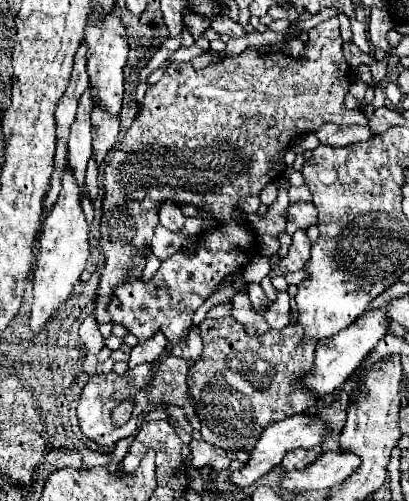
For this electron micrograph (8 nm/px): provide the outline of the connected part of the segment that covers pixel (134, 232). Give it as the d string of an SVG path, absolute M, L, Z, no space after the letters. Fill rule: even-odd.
M332 16L330 20L320 22L308 36L310 40L300 58L292 58L284 52L254 52L248 48L238 56L226 56L202 70L194 70L190 64L170 64L164 70L164 76L148 88L136 120L130 130L126 130L116 152L110 152L110 158L104 162L100 248L106 264L96 294L98 306L94 316L98 322L110 322L108 306L114 290L124 282L142 276L146 248L158 226L158 210L162 202L172 200L176 206L194 204L196 208L210 212L218 222L236 220L236 224L248 226L246 214L238 210L238 204L242 198L258 194L268 182L282 174L286 168L284 154L294 136L316 132L326 122L340 126L368 126L362 110L348 110L344 104L351 67L342 54L338 18Z

